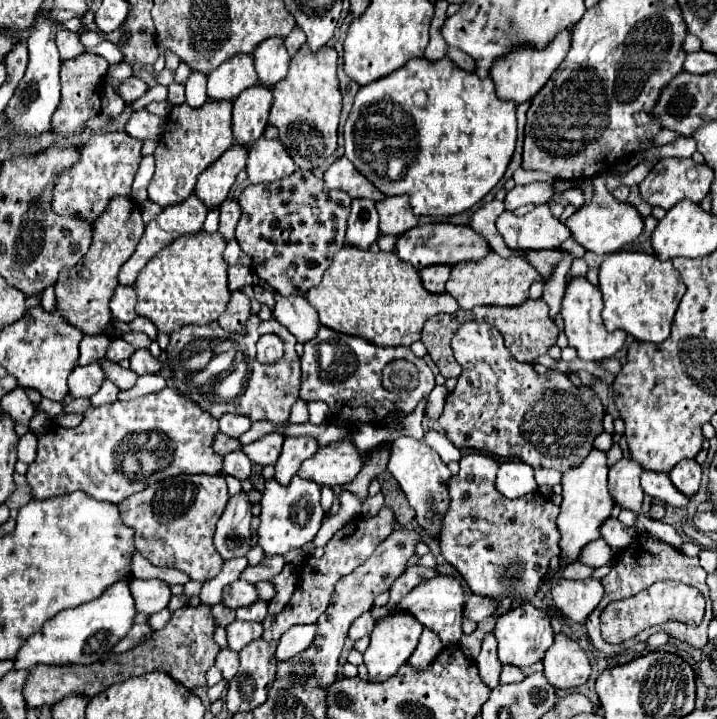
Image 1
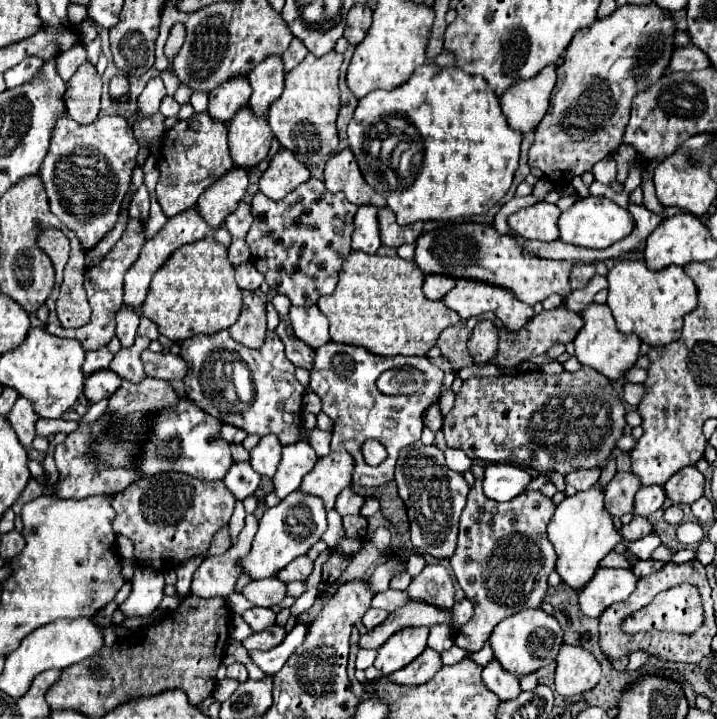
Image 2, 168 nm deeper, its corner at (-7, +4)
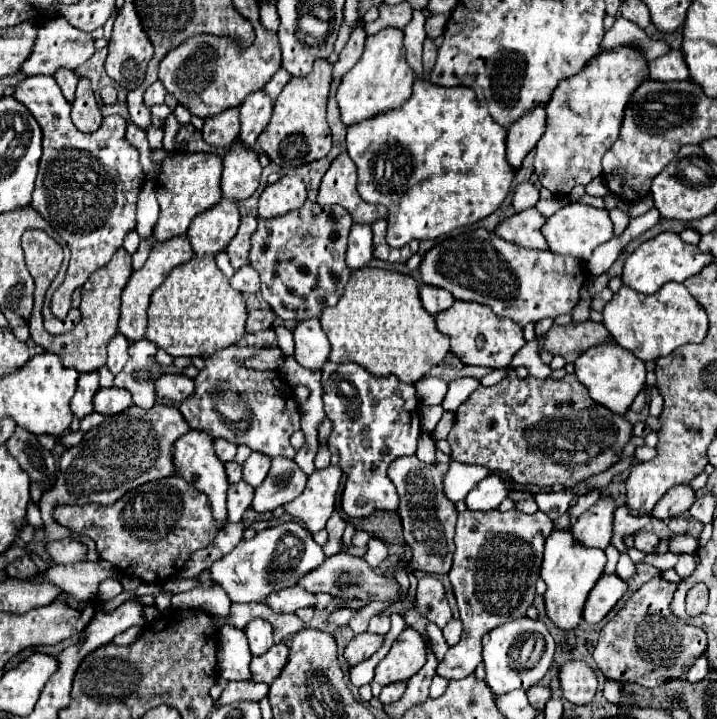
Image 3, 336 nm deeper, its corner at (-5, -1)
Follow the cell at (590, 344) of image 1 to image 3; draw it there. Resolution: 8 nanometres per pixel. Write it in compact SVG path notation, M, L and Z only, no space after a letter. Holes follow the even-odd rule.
M606 341L606 345L588 349L574 361L574 367L576 377L580 379L582 385L586 385L590 397L618 415L624 415L624 411L632 405L634 397L642 391L646 383L644 363L638 361L632 353L628 353L628 349L618 347L616 341Z

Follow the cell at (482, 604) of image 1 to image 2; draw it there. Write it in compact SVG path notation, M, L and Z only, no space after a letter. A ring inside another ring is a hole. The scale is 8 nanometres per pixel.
M462 600L456 602L452 606L452 628L460 630L464 626L464 622L468 622L472 616L472 602L470 600Z

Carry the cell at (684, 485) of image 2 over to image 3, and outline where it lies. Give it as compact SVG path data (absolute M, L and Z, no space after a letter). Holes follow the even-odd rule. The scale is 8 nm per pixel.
M676 485L658 501L658 505L652 509L652 515L656 519L668 519L674 515L682 515L690 509L690 505L696 501L696 491L690 485Z

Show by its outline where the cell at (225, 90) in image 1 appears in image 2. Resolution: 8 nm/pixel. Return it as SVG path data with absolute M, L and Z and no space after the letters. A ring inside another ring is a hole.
M248 78L228 80L228 84L222 84L220 88L210 92L210 104L208 104L210 118L214 122L228 124L240 108L248 106L250 94L252 94L252 88L248 84Z

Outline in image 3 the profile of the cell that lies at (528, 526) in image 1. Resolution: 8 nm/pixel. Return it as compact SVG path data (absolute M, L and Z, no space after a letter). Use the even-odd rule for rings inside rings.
M518 509L504 511L504 513L502 511L462 511L458 515L456 535L454 535L456 553L454 553L454 565L448 577L450 577L450 583L454 585L454 595L458 601L464 631L460 641L446 653L444 661L438 665L436 671L440 677L462 679L474 673L476 665L482 663L482 637L494 627L526 615L528 607L532 605L536 597L536 581L540 579L544 541L550 535L552 525L554 525L552 519L542 511L536 511L534 515L526 515Z

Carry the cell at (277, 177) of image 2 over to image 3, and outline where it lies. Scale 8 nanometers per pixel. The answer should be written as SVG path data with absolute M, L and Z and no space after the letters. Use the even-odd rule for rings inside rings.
M282 175L274 185L268 185L258 199L260 217L284 215L292 209L302 207L306 201L306 185L296 175Z

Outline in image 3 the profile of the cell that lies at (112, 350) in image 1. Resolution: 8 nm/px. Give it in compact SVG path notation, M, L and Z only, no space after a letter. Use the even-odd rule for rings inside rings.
M146 339L130 343L130 359L114 379L114 385L128 389L132 393L134 405L142 409L150 409L156 403L154 379L160 371L148 361L148 357L156 355L156 351L158 347Z

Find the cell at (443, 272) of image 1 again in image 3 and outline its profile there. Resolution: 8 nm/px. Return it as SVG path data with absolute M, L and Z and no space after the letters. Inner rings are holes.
M422 285L420 287L420 299L424 309L430 315L436 315L444 309L448 309L454 303L454 297L450 297L450 293L442 287L430 287L430 285Z

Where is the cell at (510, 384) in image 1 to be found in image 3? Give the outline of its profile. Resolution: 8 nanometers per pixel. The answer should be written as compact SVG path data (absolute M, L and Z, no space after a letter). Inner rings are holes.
M514 371L498 385L478 387L456 411L454 427L448 435L450 457L470 465L482 465L500 473L508 473L516 483L528 483L538 487L574 487L578 481L602 473L612 467L624 445L632 435L632 425L622 417L590 401L586 387L578 381L574 373L568 373L562 379L518 379Z

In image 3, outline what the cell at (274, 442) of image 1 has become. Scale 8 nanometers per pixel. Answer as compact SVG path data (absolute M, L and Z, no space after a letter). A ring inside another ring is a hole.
M252 453L244 463L242 479L256 489L266 479L266 473L270 471L270 461L272 459L266 459L264 453Z

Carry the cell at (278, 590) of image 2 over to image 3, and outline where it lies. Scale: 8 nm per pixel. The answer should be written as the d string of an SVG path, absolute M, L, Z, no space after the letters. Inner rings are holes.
M294 585L294 589L270 593L270 597L266 597L266 605L276 613L294 613L300 607L316 607L316 599L312 593Z

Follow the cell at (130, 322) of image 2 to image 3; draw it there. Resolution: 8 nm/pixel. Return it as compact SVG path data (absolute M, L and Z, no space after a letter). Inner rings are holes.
M116 333L114 339L110 339L108 343L108 369L116 375L122 371L122 367L128 361L128 341L126 337L122 337L122 333Z

